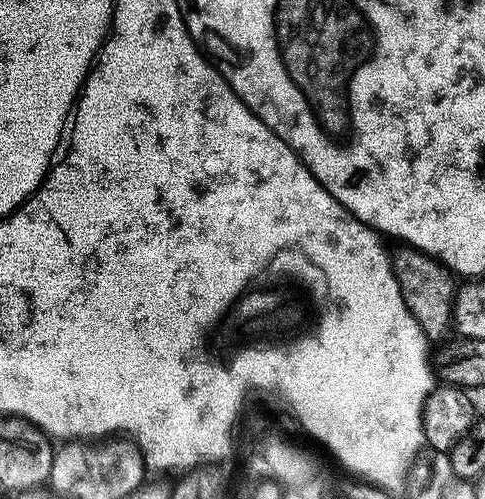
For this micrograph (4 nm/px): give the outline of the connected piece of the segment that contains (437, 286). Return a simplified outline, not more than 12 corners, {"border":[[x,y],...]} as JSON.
{"border":[[407,246],[394,267],[429,341],[454,332],[458,280]]}

